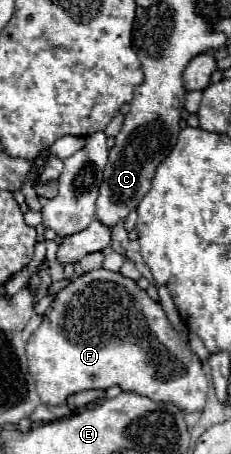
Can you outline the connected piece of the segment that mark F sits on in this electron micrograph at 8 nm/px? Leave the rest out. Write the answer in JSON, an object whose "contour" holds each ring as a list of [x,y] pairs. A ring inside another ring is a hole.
{"contour":[[[103,268],[91,270],[57,292],[39,330],[27,342],[27,358],[41,402],[47,406],[65,404],[67,396],[81,390],[107,390],[119,386],[123,392],[135,392],[155,402],[171,402],[181,412],[201,412],[205,408],[209,384],[201,360],[187,344],[187,336],[171,326],[159,302],[153,302],[137,282],[119,272]]]}

